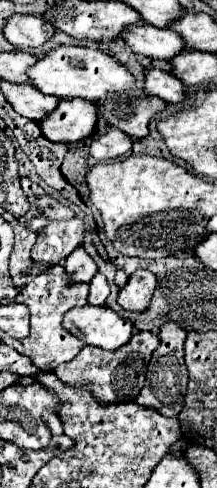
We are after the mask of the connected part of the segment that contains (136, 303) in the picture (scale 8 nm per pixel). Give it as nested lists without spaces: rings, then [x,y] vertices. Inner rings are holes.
[[[136,270],[118,294],[118,304],[130,312],[144,312],[156,288],[156,276],[148,270]]]

